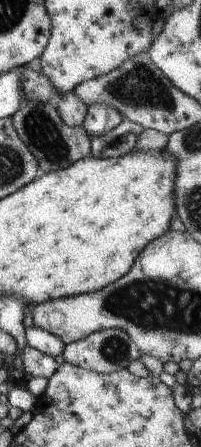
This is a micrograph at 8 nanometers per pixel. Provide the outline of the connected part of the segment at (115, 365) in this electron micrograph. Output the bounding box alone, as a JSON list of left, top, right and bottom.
[61,329,140,374]

